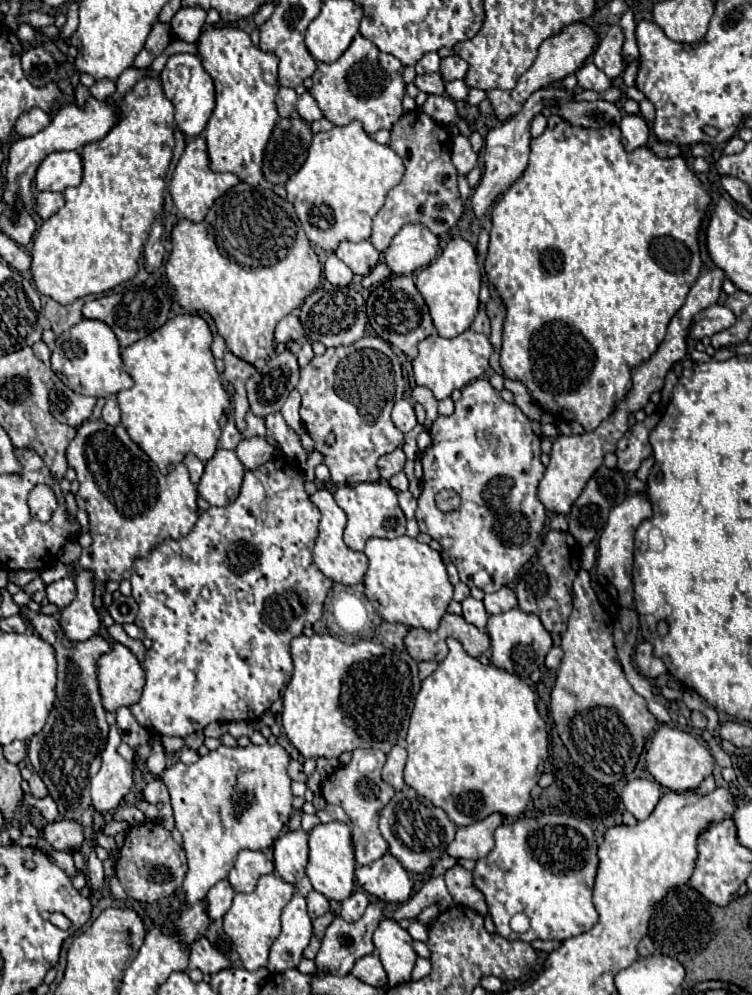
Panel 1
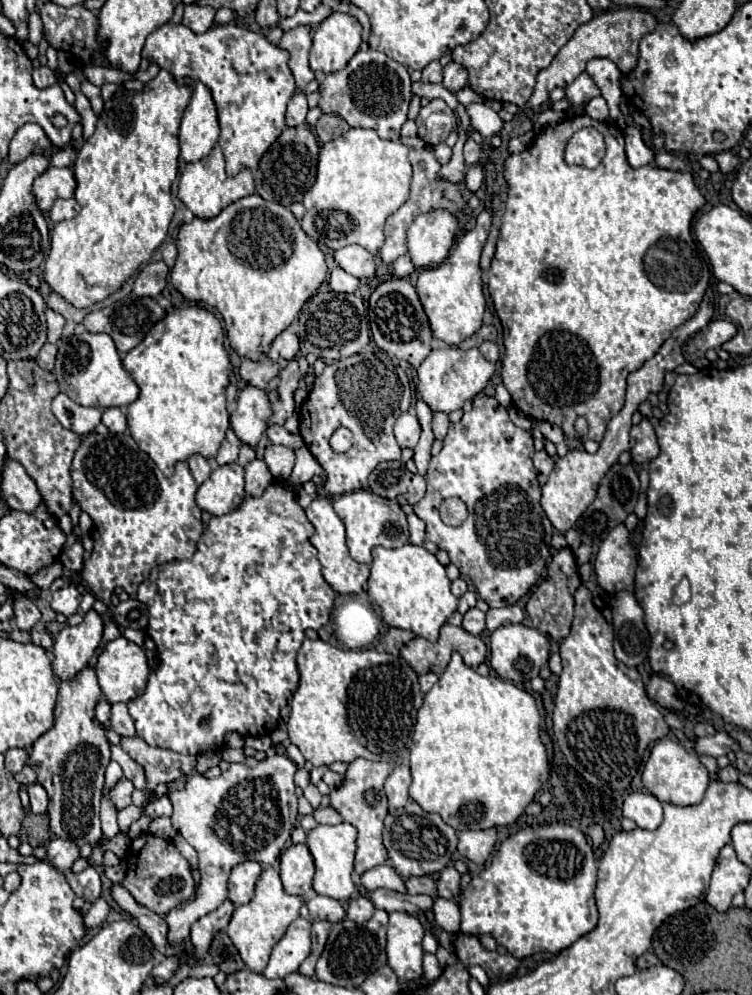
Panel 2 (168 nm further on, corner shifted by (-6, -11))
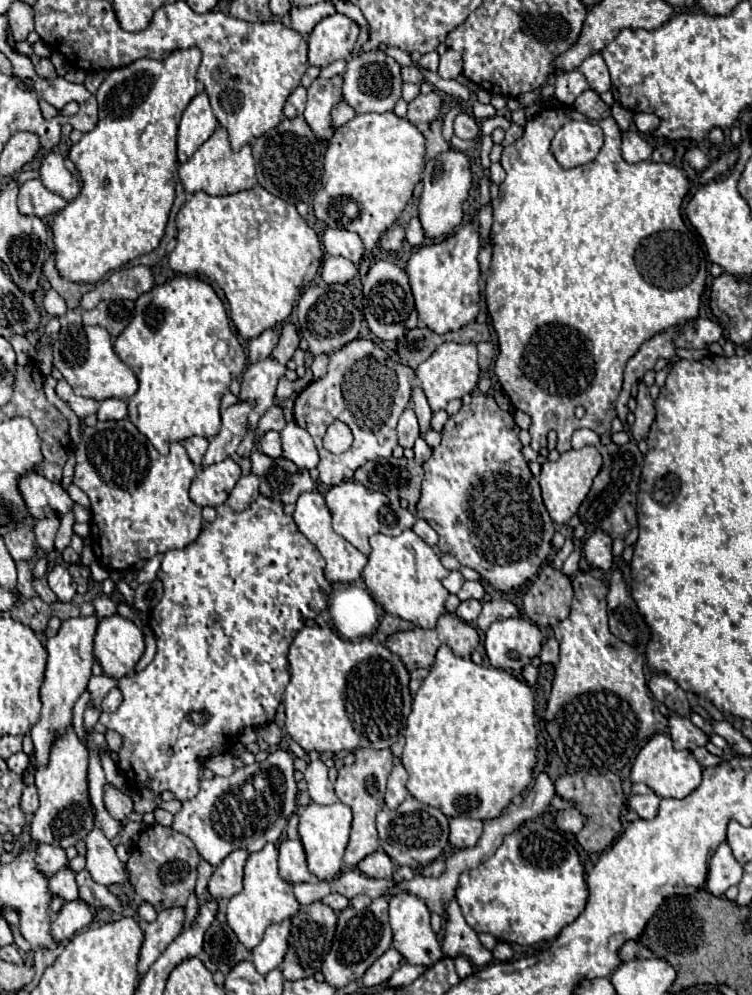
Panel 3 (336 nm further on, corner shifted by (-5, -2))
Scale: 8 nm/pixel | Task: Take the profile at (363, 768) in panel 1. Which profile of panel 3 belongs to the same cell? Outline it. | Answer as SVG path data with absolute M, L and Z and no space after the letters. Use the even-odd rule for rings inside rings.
M359 748L355 750L355 762L351 766L343 766L339 770L339 776L335 780L335 794L337 798L347 804L353 810L353 822L351 822L351 834L349 842L343 854L343 862L347 866L355 866L365 856L379 850L379 838L375 830L375 816L385 806L383 794L387 776L393 768L393 754L391 750L373 750L373 748Z

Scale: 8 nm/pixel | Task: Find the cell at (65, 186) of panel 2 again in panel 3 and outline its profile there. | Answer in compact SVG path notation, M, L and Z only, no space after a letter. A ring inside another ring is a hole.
M27 180L19 188L17 204L19 204L19 212L25 216L45 218L65 208L67 202L61 196L49 192L41 180Z

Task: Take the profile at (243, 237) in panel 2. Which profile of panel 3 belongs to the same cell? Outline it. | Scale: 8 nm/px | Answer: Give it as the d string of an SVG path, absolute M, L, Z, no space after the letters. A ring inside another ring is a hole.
M255 186L229 196L209 196L205 192L195 192L193 198L177 212L177 246L169 254L169 264L179 274L205 276L223 288L229 300L231 320L237 332L249 340L269 328L275 328L291 314L301 288L305 288L319 272L321 258L321 242L313 228L309 228L309 224L299 216L297 208L285 204L265 188Z

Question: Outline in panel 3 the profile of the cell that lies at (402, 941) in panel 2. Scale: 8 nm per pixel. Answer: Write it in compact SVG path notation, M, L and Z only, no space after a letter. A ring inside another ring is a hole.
M399 892L391 896L389 902L389 922L393 930L393 948L397 948L409 964L421 964L421 966L433 966L437 960L443 958L441 944L437 942L437 934L431 928L429 922L429 908L425 900L419 896L413 896L409 892Z

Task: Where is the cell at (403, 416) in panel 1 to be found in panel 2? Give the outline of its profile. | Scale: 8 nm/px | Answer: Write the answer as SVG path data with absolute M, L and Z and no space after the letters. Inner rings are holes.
M408 411L402 413L396 419L394 435L396 435L396 441L400 447L416 447L416 443L420 439L420 423L418 423L416 415L408 413Z

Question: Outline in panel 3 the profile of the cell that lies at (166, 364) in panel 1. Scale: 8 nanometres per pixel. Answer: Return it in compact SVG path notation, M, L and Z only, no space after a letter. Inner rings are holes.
M177 276L165 284L153 286L135 300L133 320L115 340L113 348L139 380L139 390L129 398L129 418L139 432L151 440L159 454L167 454L171 442L181 442L195 434L211 440L219 432L219 402L223 394L229 392L231 380L244 371L247 356L211 284L197 276Z

